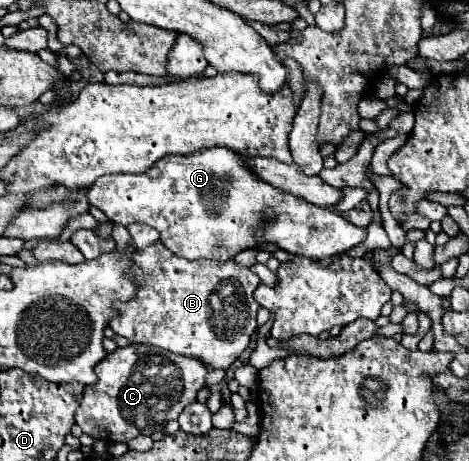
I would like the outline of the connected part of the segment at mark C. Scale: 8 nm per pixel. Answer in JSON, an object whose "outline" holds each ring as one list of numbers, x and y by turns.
{"outline":[[129,345,109,353,105,361,97,363,95,373,99,381,85,387,75,421,93,439,129,443,137,435,153,435,177,419,183,407,195,401,197,391,205,387,209,371,193,357,175,355,151,345]]}

